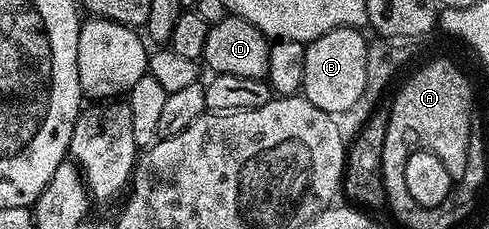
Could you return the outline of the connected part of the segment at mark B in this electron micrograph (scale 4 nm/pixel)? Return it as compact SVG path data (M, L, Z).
M337 28L320 34L320 38L305 45L306 53L303 62L303 80L301 95L305 96L312 106L331 114L346 112L354 108L365 94L365 70L368 63L368 40L356 28Z

